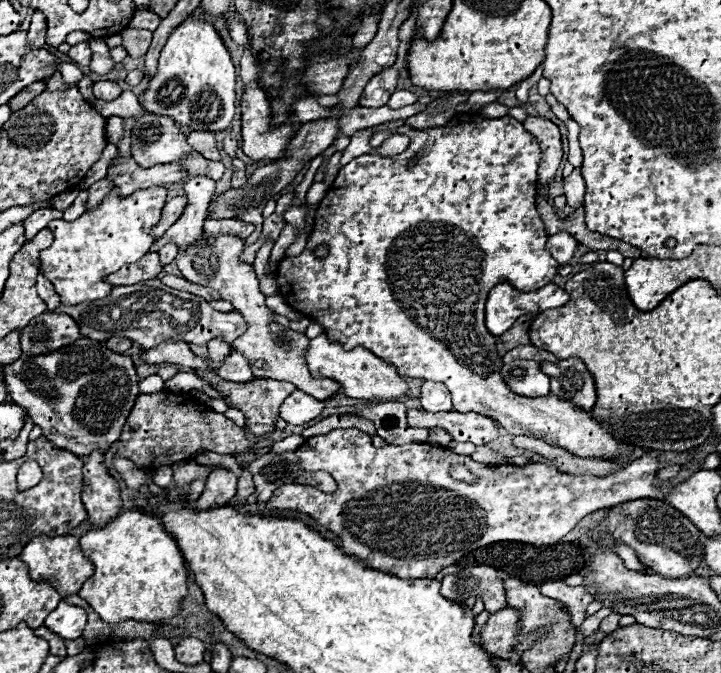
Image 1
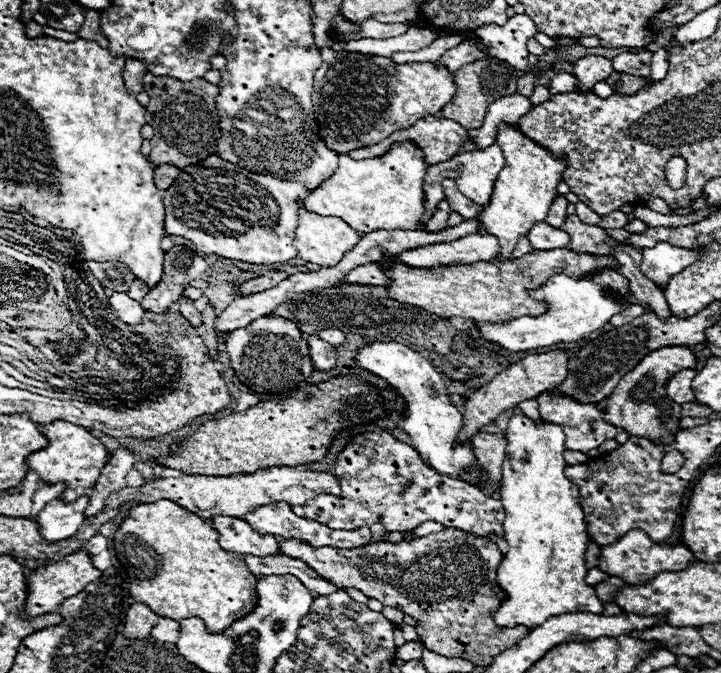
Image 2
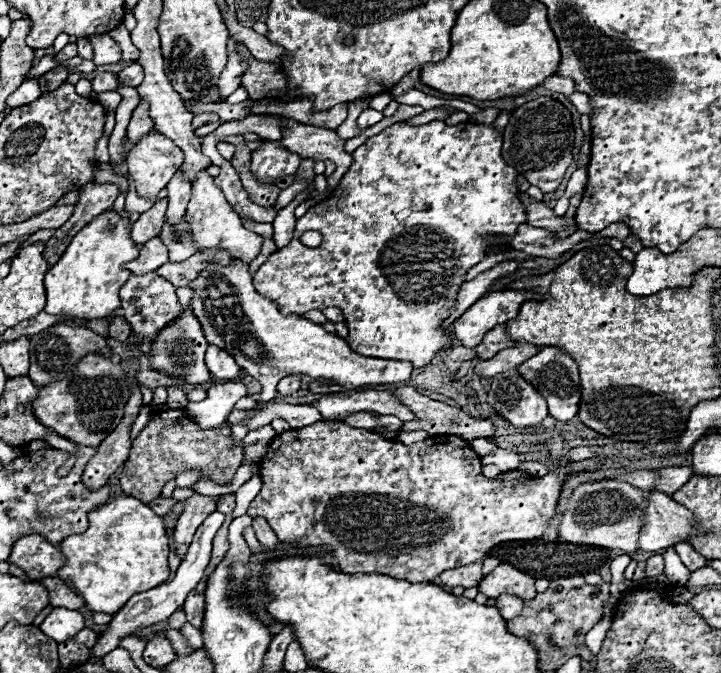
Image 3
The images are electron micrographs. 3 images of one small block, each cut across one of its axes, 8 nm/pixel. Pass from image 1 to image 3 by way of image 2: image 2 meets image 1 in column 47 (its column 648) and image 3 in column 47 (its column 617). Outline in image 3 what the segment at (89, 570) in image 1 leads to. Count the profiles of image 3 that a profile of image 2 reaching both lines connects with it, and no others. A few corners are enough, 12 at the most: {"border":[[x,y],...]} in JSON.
{"border":[[40,534],[14,542],[8,562],[32,580],[54,576],[64,564],[58,546]]}

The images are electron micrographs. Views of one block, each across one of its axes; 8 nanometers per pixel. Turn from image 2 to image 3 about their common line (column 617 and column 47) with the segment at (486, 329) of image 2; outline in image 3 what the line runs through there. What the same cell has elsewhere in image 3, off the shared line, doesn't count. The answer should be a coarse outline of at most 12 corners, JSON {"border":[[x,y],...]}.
{"border":[[104,212],[45,274],[46,314],[120,308],[138,214]]}

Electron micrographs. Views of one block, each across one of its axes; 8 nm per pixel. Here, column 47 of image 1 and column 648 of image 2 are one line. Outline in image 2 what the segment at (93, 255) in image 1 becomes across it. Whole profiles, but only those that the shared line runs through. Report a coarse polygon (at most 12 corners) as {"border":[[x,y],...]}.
{"border":[[658,242],[641,253],[641,271],[659,288],[698,252]]}

